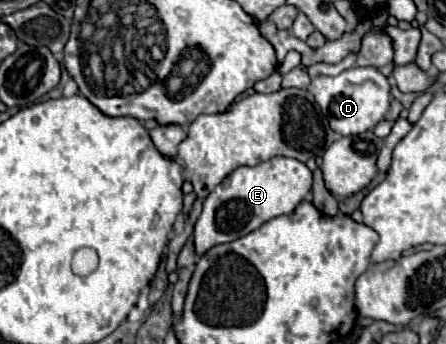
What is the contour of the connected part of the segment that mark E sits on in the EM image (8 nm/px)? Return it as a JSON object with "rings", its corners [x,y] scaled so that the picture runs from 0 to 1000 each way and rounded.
{"rings":[[[614,453],[574,483],[538,483],[507,523],[498,523],[457,581],[453,622],[435,657],[439,738],[471,727],[480,709],[502,709],[552,686],[570,663],[583,663],[596,640],[650,622],[682,581],[700,547],[700,500],[664,459]]]}

